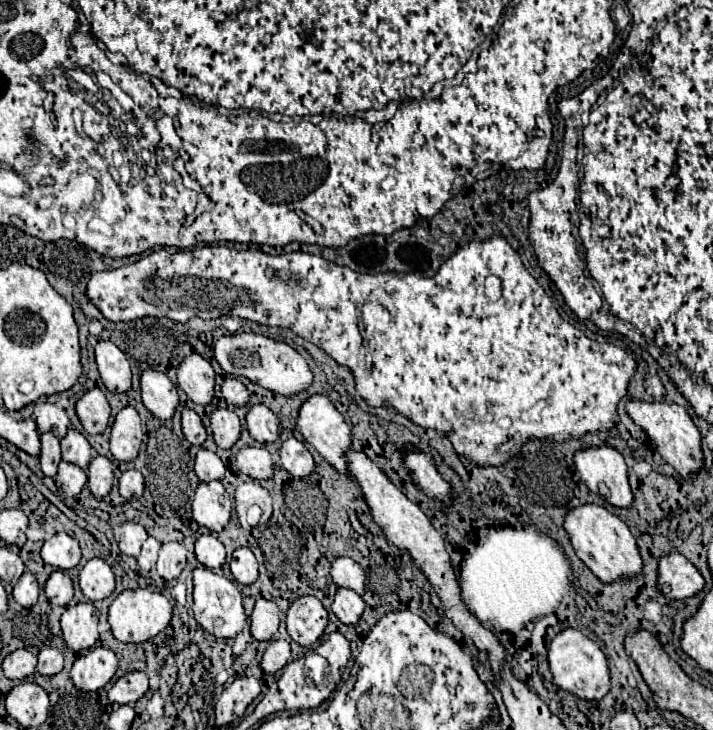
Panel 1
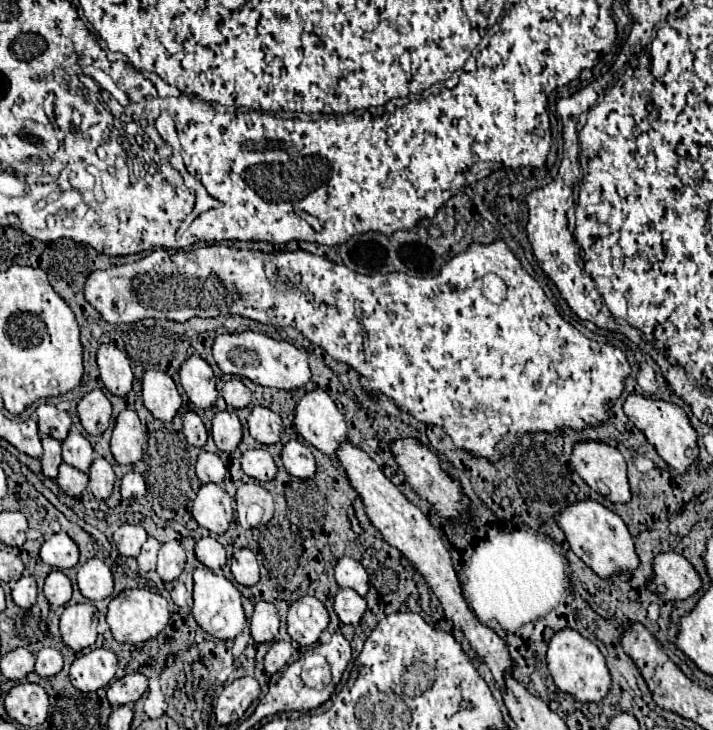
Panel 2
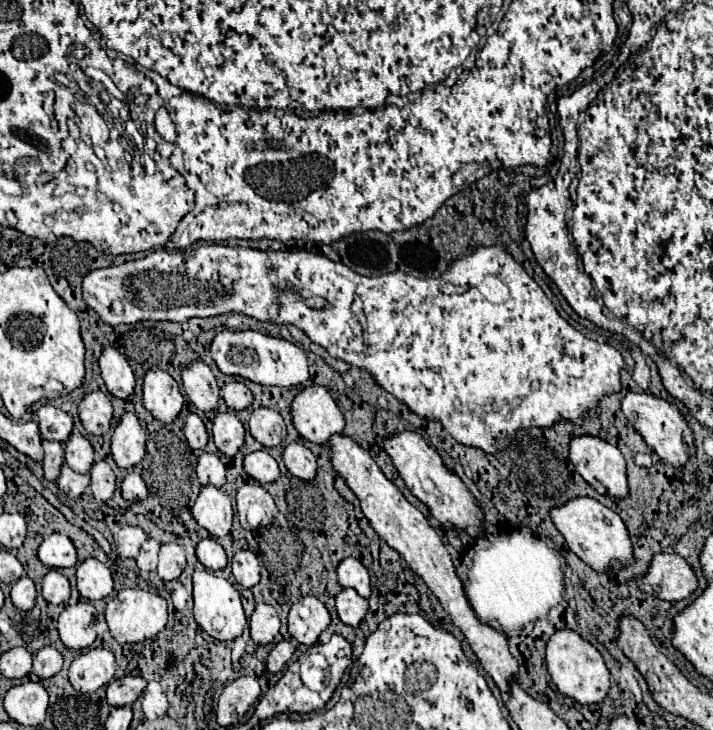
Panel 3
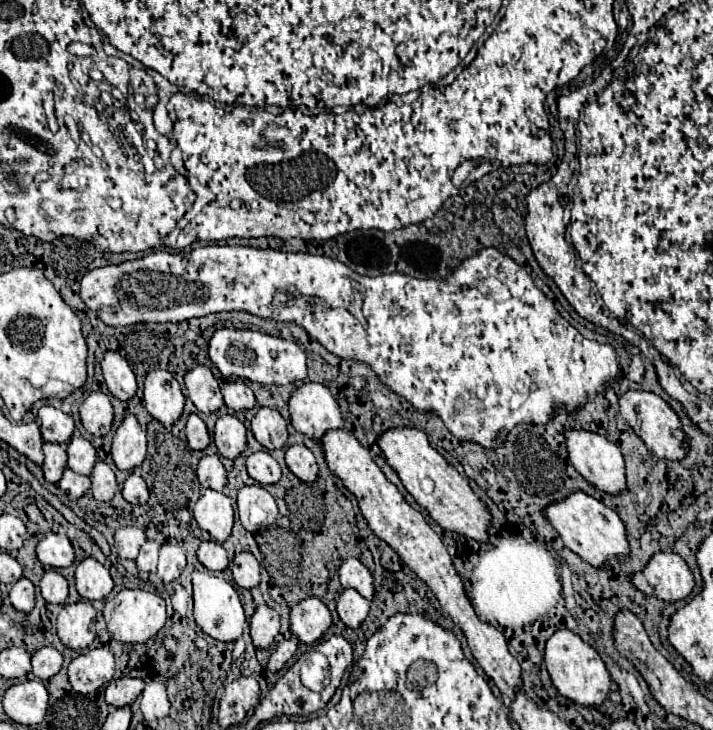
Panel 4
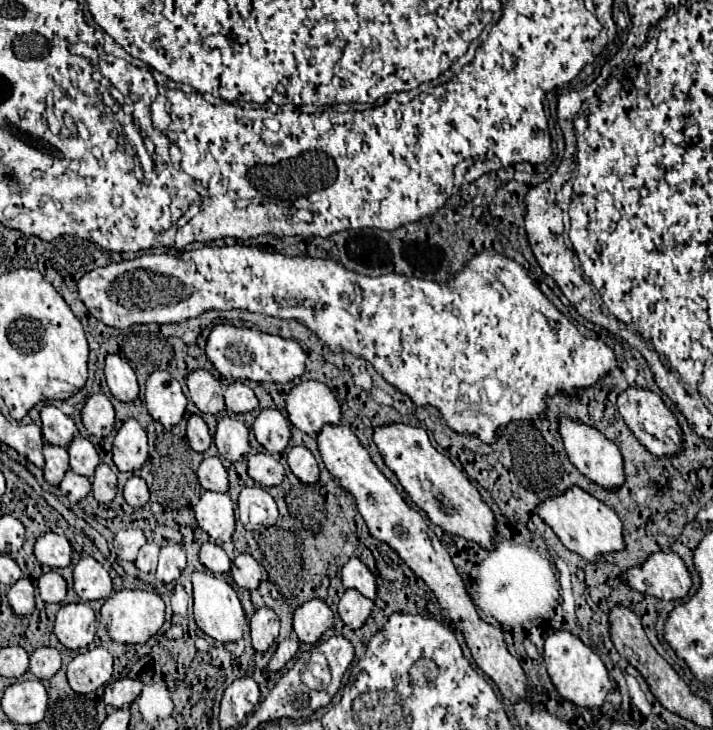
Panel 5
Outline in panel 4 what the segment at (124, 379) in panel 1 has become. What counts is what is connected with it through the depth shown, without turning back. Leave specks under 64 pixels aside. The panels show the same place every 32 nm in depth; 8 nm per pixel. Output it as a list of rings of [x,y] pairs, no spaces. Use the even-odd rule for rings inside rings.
[[[108,350],[100,366],[102,366],[106,386],[114,398],[130,400],[136,394],[136,376],[120,352]]]

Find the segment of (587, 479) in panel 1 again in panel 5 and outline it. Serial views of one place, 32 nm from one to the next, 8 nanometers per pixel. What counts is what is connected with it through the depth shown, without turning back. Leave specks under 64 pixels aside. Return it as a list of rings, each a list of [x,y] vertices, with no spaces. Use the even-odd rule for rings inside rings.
[[[560,420],[560,436],[564,440],[564,448],[568,452],[570,462],[582,472],[588,480],[598,484],[604,490],[616,490],[624,484],[624,462],[618,446],[610,442],[604,434],[600,434],[596,428],[572,422],[572,420]]]

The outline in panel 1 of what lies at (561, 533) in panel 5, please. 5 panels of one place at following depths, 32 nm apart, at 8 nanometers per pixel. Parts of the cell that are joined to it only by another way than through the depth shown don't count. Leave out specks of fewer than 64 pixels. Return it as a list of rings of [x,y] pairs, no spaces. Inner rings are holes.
[[[584,504],[568,512],[564,520],[564,528],[570,534],[576,556],[604,582],[612,584],[624,578],[636,578],[642,572],[642,556],[636,544],[636,538],[628,530],[628,526],[606,508],[596,504]]]

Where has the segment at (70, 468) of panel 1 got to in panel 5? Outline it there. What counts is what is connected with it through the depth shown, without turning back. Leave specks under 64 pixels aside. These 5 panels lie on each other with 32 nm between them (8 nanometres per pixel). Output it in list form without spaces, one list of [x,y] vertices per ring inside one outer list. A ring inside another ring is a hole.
[[[68,470],[66,474],[64,474],[64,480],[60,482],[60,492],[74,504],[74,502],[80,502],[88,492],[90,492],[90,488],[92,488],[92,484],[90,484],[90,480],[86,478],[86,476],[78,476],[78,474],[74,474],[72,470]]]

